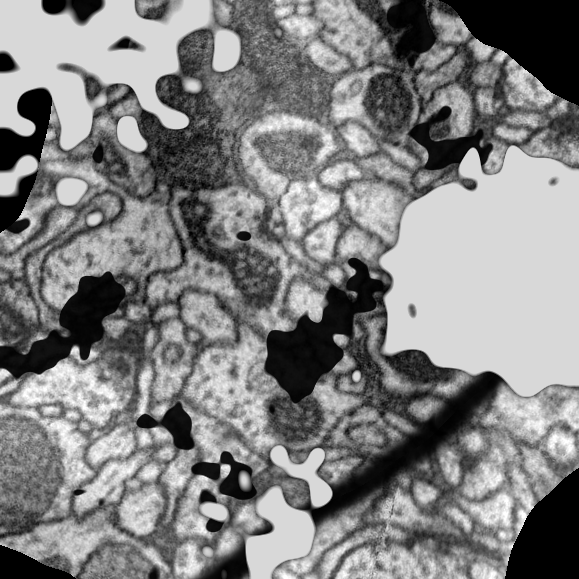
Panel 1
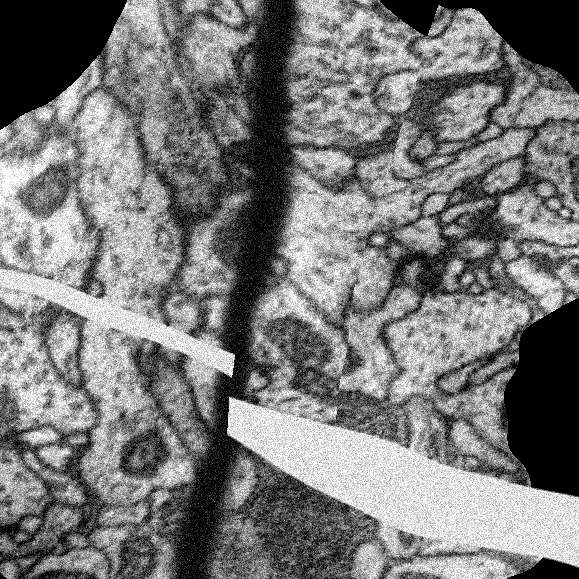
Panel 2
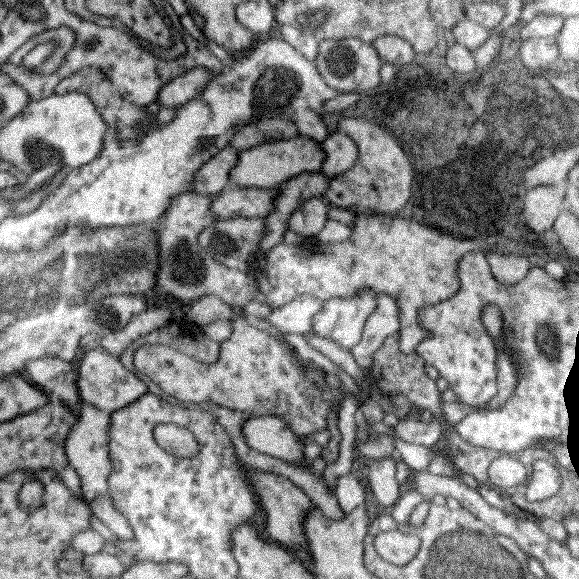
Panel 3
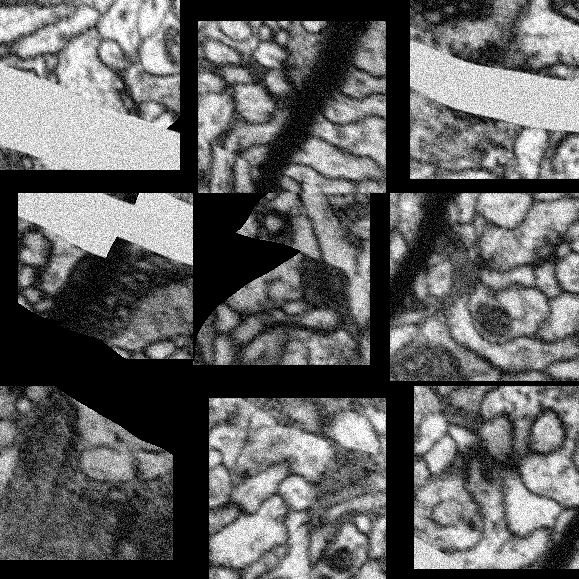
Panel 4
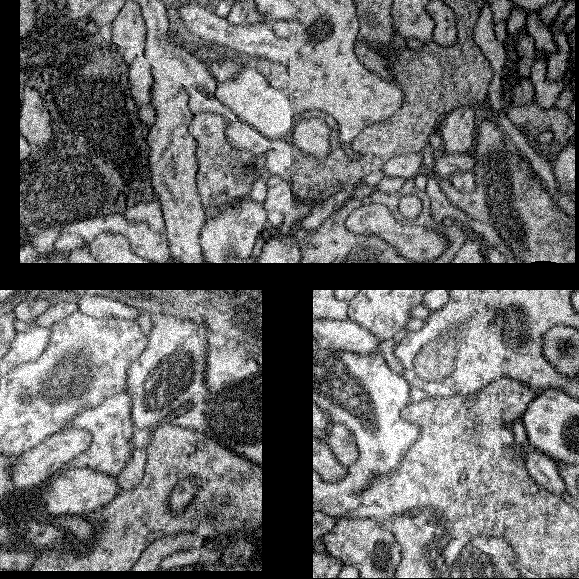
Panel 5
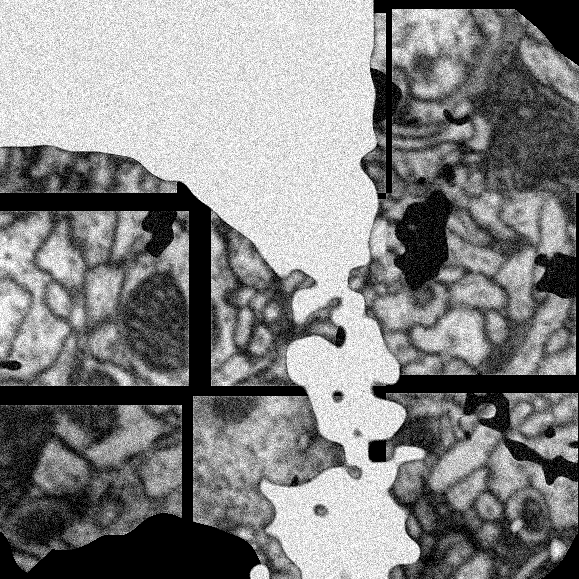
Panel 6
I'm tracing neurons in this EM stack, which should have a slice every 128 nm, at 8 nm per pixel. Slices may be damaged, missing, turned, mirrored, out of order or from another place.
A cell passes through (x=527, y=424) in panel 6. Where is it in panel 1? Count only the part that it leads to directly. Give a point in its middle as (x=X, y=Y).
(x=324, y=58)

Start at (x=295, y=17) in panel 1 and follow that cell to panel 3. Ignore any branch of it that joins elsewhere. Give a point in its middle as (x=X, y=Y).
(x=456, y=57)

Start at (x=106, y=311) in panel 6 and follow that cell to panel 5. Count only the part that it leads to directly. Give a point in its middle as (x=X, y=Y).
(x=33, y=466)

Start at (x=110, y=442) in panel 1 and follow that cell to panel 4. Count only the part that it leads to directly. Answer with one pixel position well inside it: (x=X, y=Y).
(x=252, y=102)

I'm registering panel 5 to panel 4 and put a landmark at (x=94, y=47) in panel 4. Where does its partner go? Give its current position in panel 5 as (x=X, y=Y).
(x=362, y=309)

